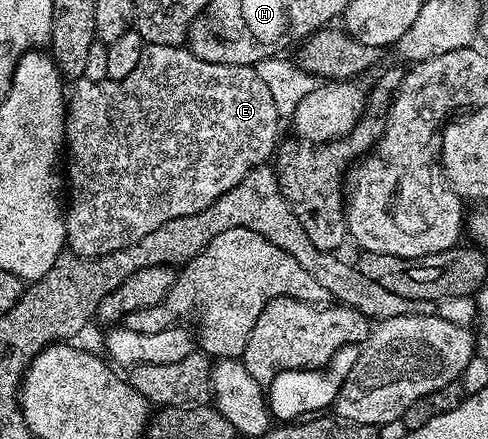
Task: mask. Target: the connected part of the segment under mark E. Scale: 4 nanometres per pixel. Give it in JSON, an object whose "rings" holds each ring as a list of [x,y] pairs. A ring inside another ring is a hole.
{"rings":[[[149,43],[145,46],[142,57],[138,57],[138,66],[134,69],[134,73],[130,73],[130,77],[125,79],[103,79],[101,83],[95,83],[89,79],[82,78],[75,80],[73,89],[66,99],[66,114],[64,117],[64,141],[66,144],[66,163],[68,159],[68,175],[66,171],[66,247],[71,254],[81,255],[83,259],[93,259],[99,255],[112,255],[116,251],[124,251],[130,245],[134,245],[138,241],[142,241],[142,237],[146,237],[150,233],[154,233],[154,229],[158,229],[166,221],[174,221],[178,217],[190,217],[197,215],[202,209],[206,209],[210,205],[214,205],[214,201],[218,201],[218,197],[222,197],[222,193],[226,193],[230,189],[234,189],[234,185],[238,185],[242,181],[242,177],[246,177],[246,173],[250,173],[254,168],[267,164],[273,158],[274,152],[278,146],[280,135],[280,124],[282,124],[281,115],[275,108],[276,96],[272,95],[270,89],[266,87],[261,77],[258,77],[253,66],[251,67],[235,67],[234,65],[226,65],[225,63],[211,63],[210,61],[202,61],[198,57],[194,57],[194,53],[185,49],[183,46],[156,45]]]}

